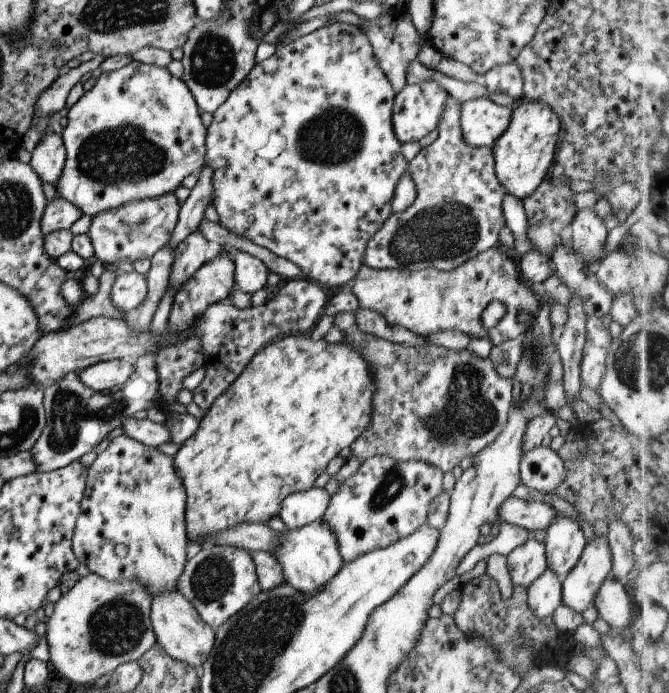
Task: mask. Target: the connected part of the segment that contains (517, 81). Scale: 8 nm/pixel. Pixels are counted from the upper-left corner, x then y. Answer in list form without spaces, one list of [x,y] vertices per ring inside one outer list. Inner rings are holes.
[[[514,62],[490,68],[482,74],[481,84],[489,94],[506,94],[516,103],[523,99],[521,73]]]

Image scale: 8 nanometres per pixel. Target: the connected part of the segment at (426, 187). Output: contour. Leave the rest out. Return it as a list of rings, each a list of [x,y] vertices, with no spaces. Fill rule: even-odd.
[[[449,96],[437,122],[437,138],[431,144],[420,148],[408,162],[409,176],[415,184],[415,200],[403,210],[393,212],[383,226],[369,238],[363,252],[365,266],[373,269],[421,270],[429,267],[447,272],[463,264],[468,258],[499,245],[499,230],[506,226],[502,216],[501,200],[505,193],[494,174],[492,148],[465,144],[459,126],[461,103]]]

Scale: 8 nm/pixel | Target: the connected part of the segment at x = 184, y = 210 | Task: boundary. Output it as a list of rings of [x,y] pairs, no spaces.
[[[202,167],[198,171],[197,182],[194,187],[191,188],[187,198],[180,204],[177,224],[175,224],[171,231],[171,236],[167,242],[167,248],[173,250],[179,242],[183,242],[191,232],[195,232],[203,212],[205,212],[205,206],[211,202],[211,192],[213,192],[213,184],[211,184],[211,176],[213,176],[213,170]]]

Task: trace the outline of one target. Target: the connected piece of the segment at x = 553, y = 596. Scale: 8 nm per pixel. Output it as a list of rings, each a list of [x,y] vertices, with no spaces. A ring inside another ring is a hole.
[[[549,568],[526,588],[526,604],[539,620],[552,616],[562,602],[561,580]]]

